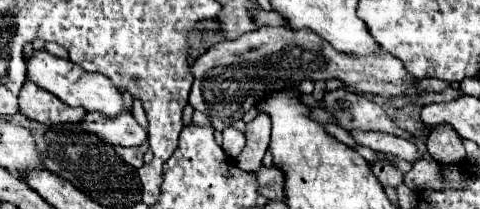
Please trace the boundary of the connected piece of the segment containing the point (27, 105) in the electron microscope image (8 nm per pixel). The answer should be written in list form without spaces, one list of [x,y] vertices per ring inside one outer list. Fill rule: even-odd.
[[[25,80],[19,94],[19,112],[31,120],[47,126],[57,126],[65,122],[81,122],[85,118],[85,108],[71,108],[63,104],[51,92],[39,88],[35,82]]]

